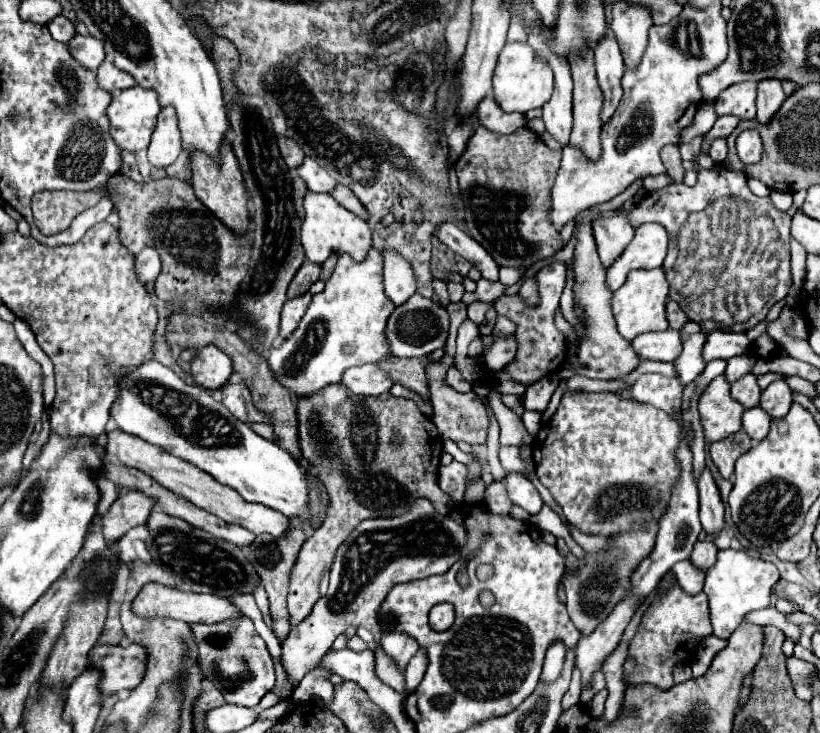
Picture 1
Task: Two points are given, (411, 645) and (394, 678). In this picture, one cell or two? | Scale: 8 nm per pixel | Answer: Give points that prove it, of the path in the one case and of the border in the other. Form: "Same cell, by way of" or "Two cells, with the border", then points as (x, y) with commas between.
Two cells, with the border (381, 648), (391, 659), (393, 659), (393, 661), (399, 667), (399, 670), (403, 671)

